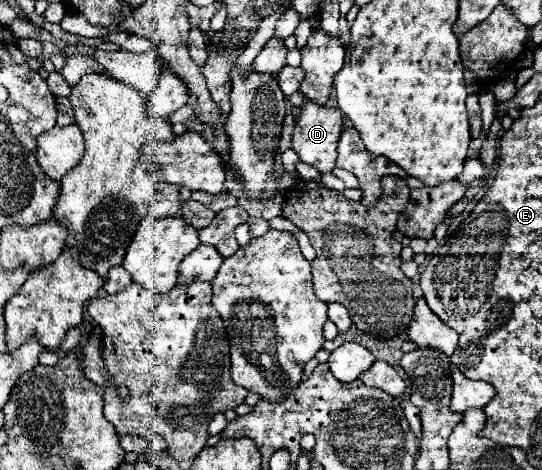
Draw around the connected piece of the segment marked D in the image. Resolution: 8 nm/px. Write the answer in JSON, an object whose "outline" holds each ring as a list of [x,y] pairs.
{"outline":[[[304,103],[300,107],[300,119],[294,127],[292,149],[296,151],[300,161],[316,167],[320,173],[332,171],[336,167],[336,157],[338,157],[336,147],[338,147],[338,139],[340,139],[342,129],[344,129],[344,119],[342,119],[342,113],[338,109],[320,107],[316,103]]]}

